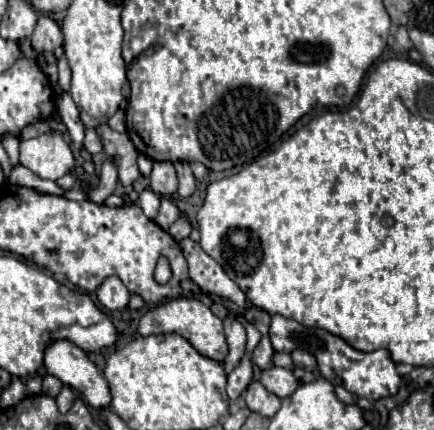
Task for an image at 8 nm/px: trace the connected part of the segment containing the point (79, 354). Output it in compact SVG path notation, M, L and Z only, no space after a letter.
M53 340L45 348L45 368L63 384L77 390L95 410L111 404L107 380L99 376L99 370L89 360L87 352L77 348L73 342Z

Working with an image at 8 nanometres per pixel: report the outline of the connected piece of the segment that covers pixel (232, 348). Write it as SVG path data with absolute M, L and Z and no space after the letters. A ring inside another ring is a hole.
M229 312L229 316L223 320L223 324L225 324L227 346L229 346L229 354L227 354L225 362L223 362L223 368L229 374L241 362L241 358L245 356L245 342L247 342L247 338L245 338L245 328L237 322L233 312Z

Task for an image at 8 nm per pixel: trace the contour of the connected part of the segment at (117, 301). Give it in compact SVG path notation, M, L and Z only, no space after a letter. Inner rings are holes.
M111 276L111 278L107 278L107 280L99 286L97 298L99 298L99 302L101 302L107 310L123 310L123 308L127 306L127 302L129 302L129 292L127 292L127 288L121 284L119 278Z

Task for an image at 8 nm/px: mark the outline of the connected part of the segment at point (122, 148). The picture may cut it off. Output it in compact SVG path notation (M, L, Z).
M99 124L95 128L95 132L101 138L103 152L107 156L115 158L117 168L119 168L119 180L121 180L121 184L123 186L133 184L141 176L141 172L137 168L137 156L139 156L139 152L135 150L135 146L129 140L129 136L111 130L107 124Z

